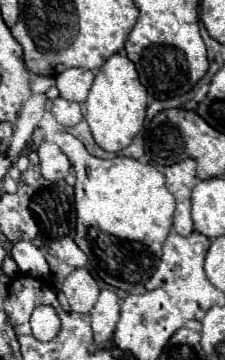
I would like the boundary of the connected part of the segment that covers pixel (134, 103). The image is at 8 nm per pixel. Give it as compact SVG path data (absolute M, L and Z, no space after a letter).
M123 54L109 56L99 70L95 70L95 80L91 84L89 96L83 102L83 116L91 128L95 142L105 152L117 152L129 146L131 138L139 132L145 120L148 100L147 90L139 84L133 62Z

